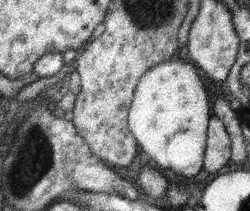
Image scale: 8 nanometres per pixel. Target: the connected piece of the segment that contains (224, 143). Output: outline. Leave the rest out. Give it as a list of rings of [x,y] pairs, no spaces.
[[[212,116],[208,121],[203,168],[215,176],[230,159],[231,142],[226,127],[220,119]]]

